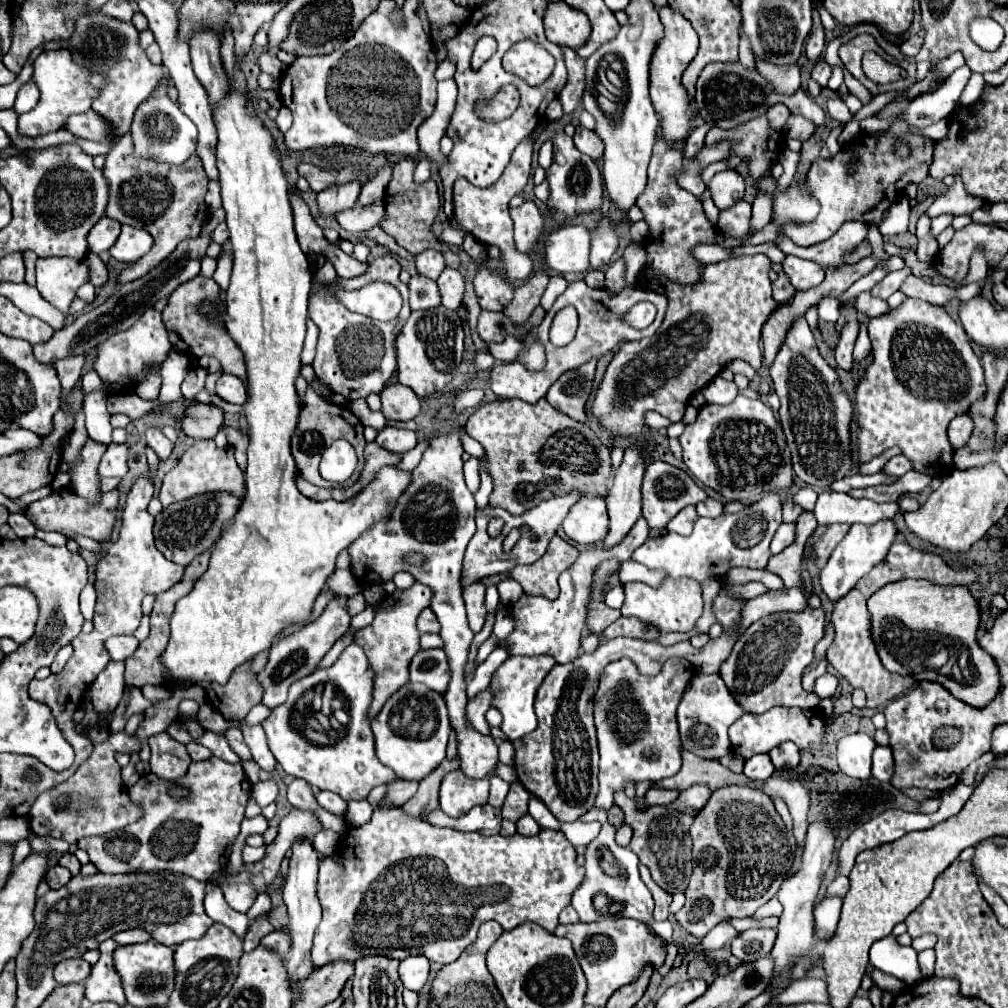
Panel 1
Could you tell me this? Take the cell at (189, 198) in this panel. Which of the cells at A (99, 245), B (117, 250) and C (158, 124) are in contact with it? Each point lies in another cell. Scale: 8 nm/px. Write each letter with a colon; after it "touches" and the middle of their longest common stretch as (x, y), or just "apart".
A: touches (113, 218)
B: touches (149, 235)
C: touches (152, 159)

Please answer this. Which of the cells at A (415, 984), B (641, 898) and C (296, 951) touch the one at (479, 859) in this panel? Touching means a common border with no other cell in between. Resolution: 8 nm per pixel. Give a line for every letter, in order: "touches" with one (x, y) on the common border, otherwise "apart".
A: touches (417, 954)
B: touches (579, 884)
C: touches (320, 917)

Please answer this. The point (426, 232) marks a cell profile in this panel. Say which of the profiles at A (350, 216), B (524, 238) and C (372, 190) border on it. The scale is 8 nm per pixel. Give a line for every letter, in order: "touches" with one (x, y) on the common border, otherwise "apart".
A: touches (384, 214)
B: apart
C: touches (390, 179)

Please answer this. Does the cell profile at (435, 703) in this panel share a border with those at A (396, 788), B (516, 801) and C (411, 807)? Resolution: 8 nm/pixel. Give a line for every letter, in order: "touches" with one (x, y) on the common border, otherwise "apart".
A: touches (408, 779)
B: apart
C: touches (434, 769)

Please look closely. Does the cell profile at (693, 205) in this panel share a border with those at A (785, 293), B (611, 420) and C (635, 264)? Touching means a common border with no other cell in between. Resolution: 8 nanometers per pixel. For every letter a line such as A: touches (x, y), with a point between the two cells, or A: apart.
A: apart
B: touches (673, 280)
C: touches (646, 253)

